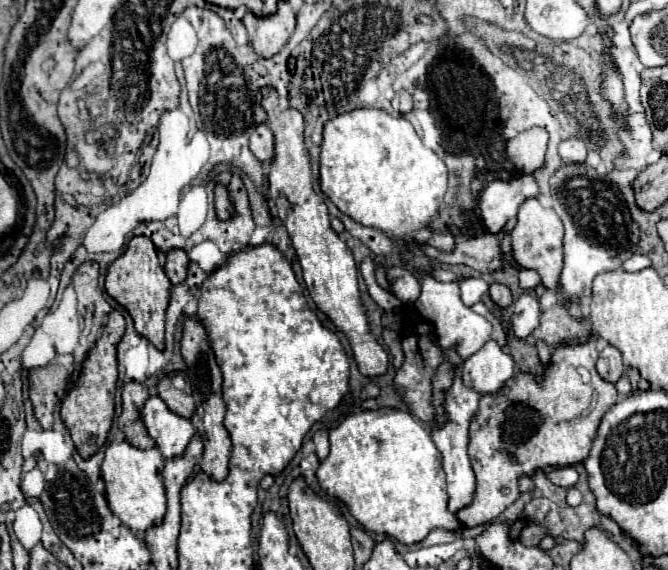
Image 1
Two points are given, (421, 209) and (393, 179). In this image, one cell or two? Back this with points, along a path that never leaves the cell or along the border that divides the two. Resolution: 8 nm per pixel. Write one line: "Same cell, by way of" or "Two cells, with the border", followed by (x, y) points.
Same cell, by way of (404, 193)

